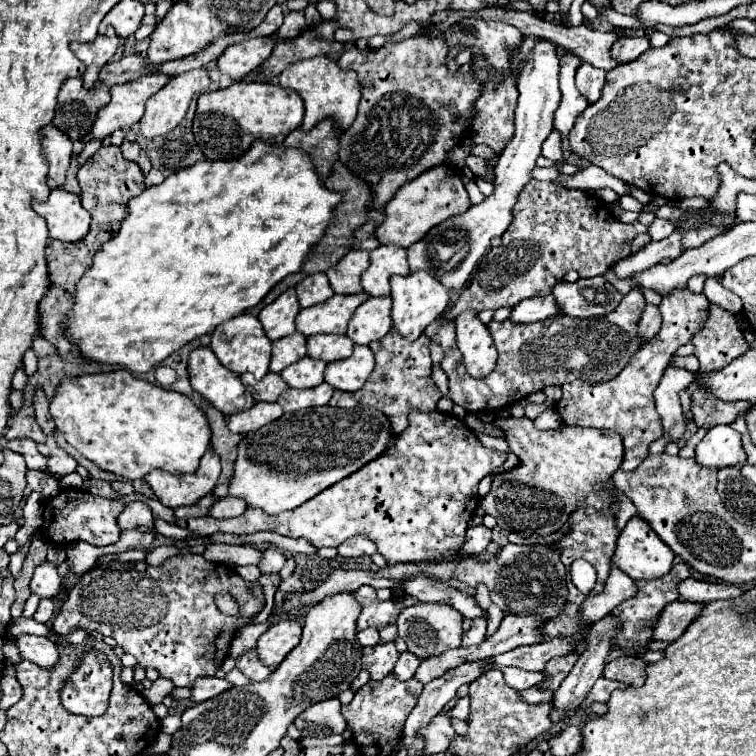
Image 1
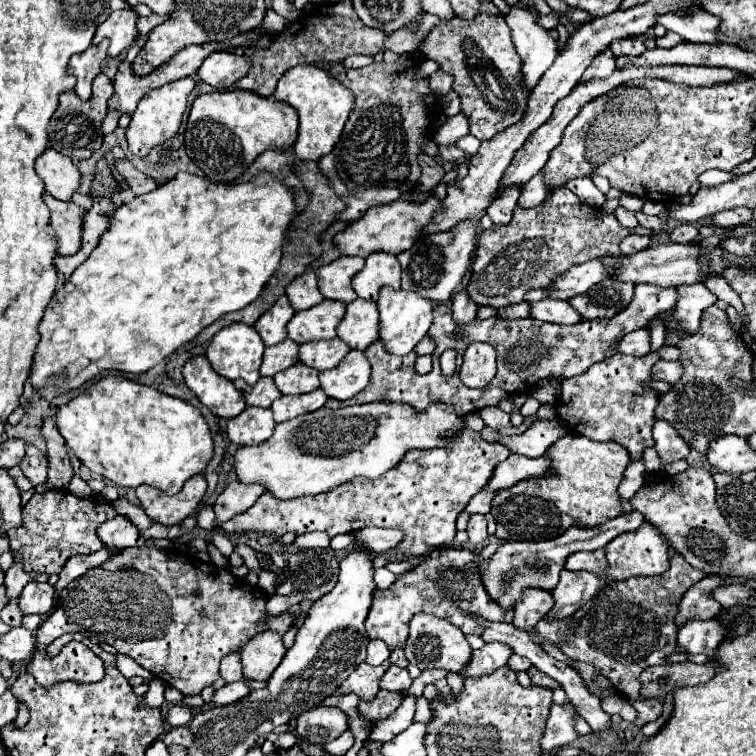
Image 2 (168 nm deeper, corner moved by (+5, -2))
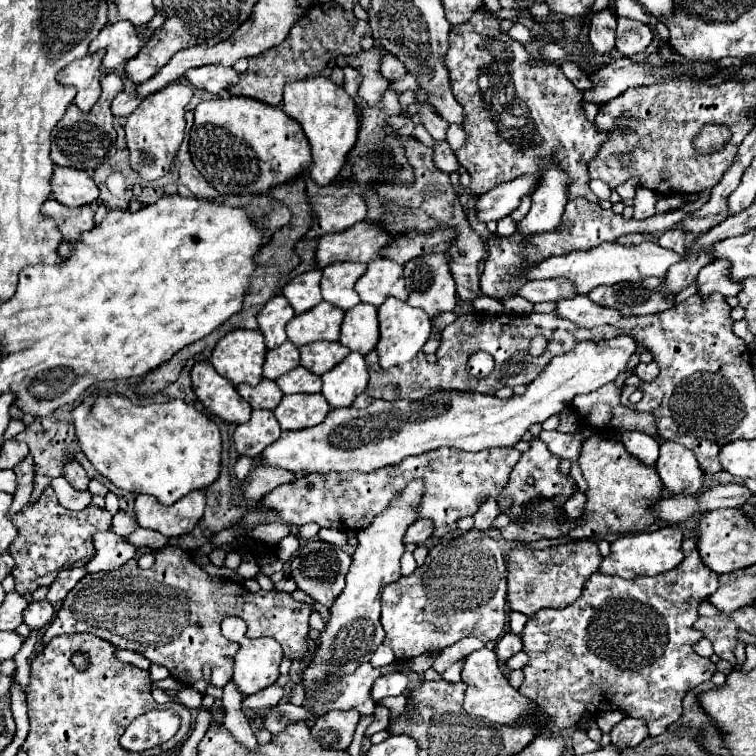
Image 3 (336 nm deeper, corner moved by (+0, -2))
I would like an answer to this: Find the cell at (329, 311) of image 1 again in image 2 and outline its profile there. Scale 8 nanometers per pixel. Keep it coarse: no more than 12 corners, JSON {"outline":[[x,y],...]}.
{"outline":[[324,299],[294,313],[286,325],[298,345],[334,339],[346,313],[342,301]]}

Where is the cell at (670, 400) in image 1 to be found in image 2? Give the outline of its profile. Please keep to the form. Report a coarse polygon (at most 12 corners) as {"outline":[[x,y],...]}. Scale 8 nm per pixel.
{"outline":[[656,421],[654,441],[662,465],[686,459],[690,447],[666,421]]}

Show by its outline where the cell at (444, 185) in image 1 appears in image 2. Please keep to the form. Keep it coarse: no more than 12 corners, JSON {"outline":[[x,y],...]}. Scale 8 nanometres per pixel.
{"outline":[[398,199],[334,237],[342,255],[398,255],[442,207]]}

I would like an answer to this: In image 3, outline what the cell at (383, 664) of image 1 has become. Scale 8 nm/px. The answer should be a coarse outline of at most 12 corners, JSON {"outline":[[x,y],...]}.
{"outline":[[363,663],[351,675],[319,681],[303,705],[319,717],[333,709],[371,715],[381,669]]}

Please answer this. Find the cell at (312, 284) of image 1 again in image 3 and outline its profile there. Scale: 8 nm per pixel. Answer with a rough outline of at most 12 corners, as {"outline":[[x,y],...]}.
{"outline":[[321,271],[293,277],[283,295],[297,315],[323,301]]}

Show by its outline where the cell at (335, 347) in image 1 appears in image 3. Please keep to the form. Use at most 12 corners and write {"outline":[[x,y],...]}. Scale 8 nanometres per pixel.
{"outline":[[339,341],[299,347],[301,365],[327,373],[351,353]]}

